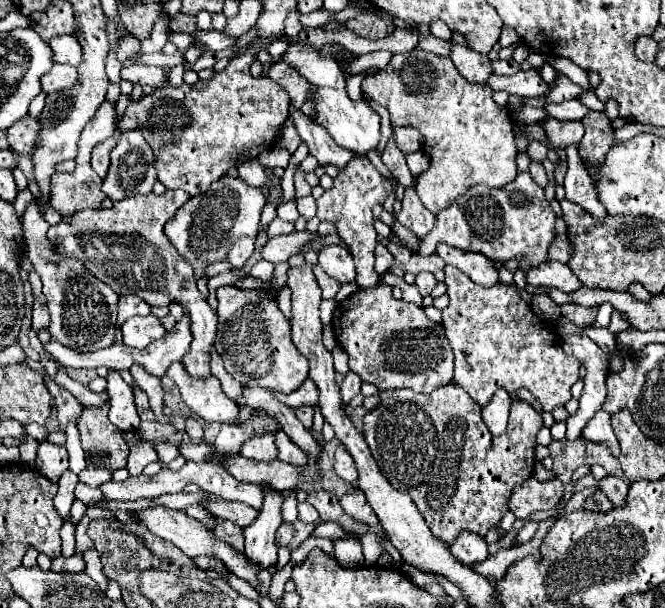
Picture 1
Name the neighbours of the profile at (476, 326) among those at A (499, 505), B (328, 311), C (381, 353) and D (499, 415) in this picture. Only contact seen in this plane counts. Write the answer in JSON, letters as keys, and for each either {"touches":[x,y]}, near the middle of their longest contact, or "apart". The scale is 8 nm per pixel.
{"A":{"touches":[466,392]},"B":"apart","C":{"touches":[450,348]},"D":{"touches":[493,392]}}

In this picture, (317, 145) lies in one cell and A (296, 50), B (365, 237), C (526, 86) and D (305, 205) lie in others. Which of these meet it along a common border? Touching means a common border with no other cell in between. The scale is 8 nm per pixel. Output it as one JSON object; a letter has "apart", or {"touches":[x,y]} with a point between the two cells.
{"A":{"touches":[332,137]},"B":{"touches":[349,162]},"C":"apart","D":"apart"}

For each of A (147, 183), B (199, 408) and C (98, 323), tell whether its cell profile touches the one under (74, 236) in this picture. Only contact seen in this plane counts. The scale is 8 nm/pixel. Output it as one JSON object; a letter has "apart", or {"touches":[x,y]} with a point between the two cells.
{"A":{"touches":[132,195]},"B":{"touches":[190,374]},"C":{"touches":[80,262]}}

